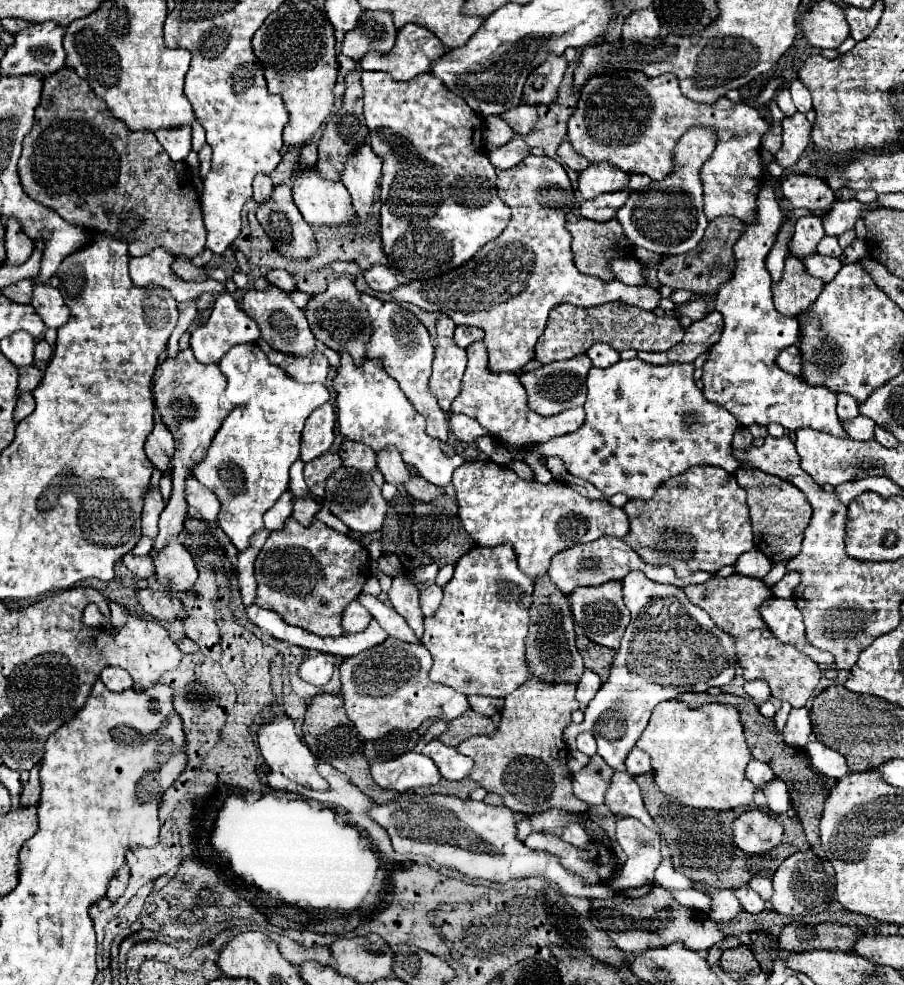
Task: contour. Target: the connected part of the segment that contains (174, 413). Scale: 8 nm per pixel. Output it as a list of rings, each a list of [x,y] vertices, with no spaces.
[[[190,350],[180,352],[176,358],[166,358],[158,368],[158,378],[154,380],[154,400],[156,408],[162,416],[162,422],[174,436],[176,452],[172,458],[172,496],[164,512],[160,514],[160,532],[154,540],[152,554],[166,548],[172,536],[182,532],[184,518],[188,516],[188,502],[186,502],[186,480],[192,474],[194,466],[204,458],[206,448],[210,446],[214,434],[218,432],[222,420],[230,414],[232,406],[226,408],[224,404],[224,390],[226,378],[218,370],[218,366],[204,366],[200,364]]]

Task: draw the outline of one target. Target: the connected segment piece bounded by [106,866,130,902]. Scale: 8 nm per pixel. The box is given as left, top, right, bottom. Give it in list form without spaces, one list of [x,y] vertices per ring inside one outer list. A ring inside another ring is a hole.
[[[124,866],[124,868],[110,880],[106,898],[108,898],[110,902],[116,902],[116,900],[124,894],[124,890],[126,890],[126,886],[128,886],[128,880],[130,880],[130,870],[128,870],[128,866]]]

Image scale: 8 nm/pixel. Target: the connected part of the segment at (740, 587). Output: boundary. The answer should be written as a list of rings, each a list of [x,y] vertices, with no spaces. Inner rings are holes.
[[[732,574],[728,578],[712,576],[704,584],[686,586],[684,592],[692,604],[704,608],[710,614],[716,626],[720,626],[722,630],[734,636],[738,662],[744,670],[746,680],[754,680],[754,678],[766,680],[772,690],[772,696],[790,702],[792,708],[802,708],[808,702],[822,676],[820,666],[808,654],[800,652],[794,644],[780,642],[772,634],[772,630],[764,624],[760,616],[760,606],[768,598],[772,598],[772,590],[762,580],[742,574]]]

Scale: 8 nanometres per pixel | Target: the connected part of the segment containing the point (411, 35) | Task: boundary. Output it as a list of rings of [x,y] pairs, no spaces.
[[[406,24],[404,28],[398,30],[396,46],[394,46],[394,50],[390,50],[390,54],[380,56],[380,54],[374,54],[372,52],[372,54],[368,54],[368,58],[364,58],[360,62],[360,66],[364,70],[380,70],[380,72],[386,72],[394,80],[410,80],[416,74],[430,72],[432,62],[438,60],[438,58],[442,58],[442,54],[446,54],[446,48],[444,48],[444,44],[430,30],[426,30],[426,28],[418,26],[418,24]]]

